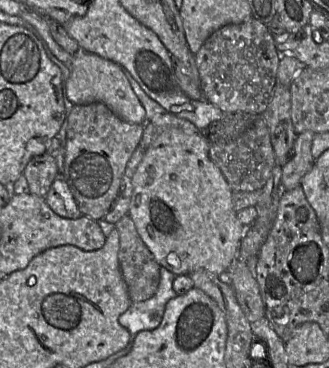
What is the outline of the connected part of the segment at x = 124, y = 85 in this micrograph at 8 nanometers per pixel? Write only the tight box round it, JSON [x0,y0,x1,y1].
[66,50,147,125]

